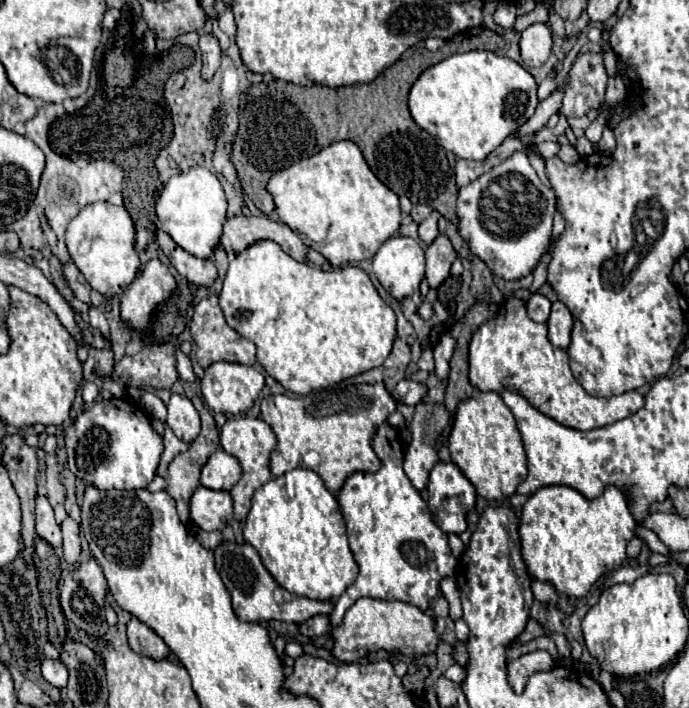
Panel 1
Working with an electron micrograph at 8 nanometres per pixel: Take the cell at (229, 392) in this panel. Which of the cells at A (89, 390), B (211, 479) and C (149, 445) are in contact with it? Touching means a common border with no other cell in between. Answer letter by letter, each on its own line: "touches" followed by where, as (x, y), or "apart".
A: apart
B: apart
C: apart

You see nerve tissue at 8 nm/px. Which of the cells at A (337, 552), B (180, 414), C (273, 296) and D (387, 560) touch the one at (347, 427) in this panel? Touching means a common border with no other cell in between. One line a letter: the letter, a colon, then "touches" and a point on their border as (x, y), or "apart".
A: touches (313, 471)
B: apart
C: touches (322, 389)
D: touches (375, 455)

